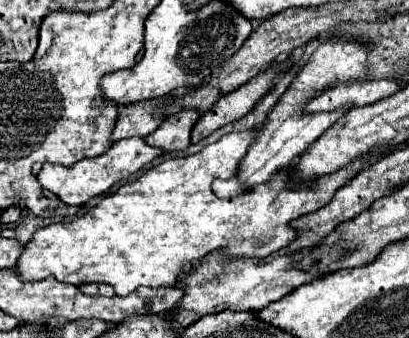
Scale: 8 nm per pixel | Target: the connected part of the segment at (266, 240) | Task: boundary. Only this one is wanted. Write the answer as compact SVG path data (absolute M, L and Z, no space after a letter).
M260 129L226 133L194 155L168 159L148 169L138 181L126 183L84 215L38 229L26 245L26 255L18 261L18 275L26 281L54 275L60 283L72 285L110 283L116 295L126 297L138 285L176 285L186 263L202 259L216 249L230 251L230 255L268 257L288 247L298 237L298 231L290 225L294 219L326 205L338 187L346 185L372 161L392 151L384 145L374 147L336 173L316 177L302 185L294 179L294 165L288 165L250 191L232 199L218 199L212 191L212 181L238 175L238 165L258 131Z

